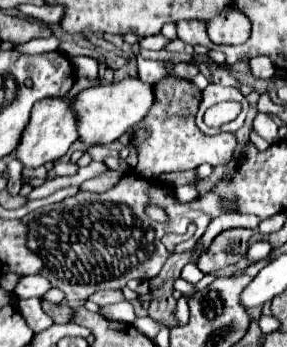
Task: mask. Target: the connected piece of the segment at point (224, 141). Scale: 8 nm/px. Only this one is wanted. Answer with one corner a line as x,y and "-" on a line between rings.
167,63
169,75
153,87
155,103
147,117
143,119
145,125
151,127
151,137
137,147
139,163
135,173
147,179
155,179
167,171
185,171
195,169
201,163
209,165
225,165
229,163
235,151
235,137
233,135
203,135
195,125
195,113
201,103
201,91
193,87
191,81
177,79
171,75
171,65

